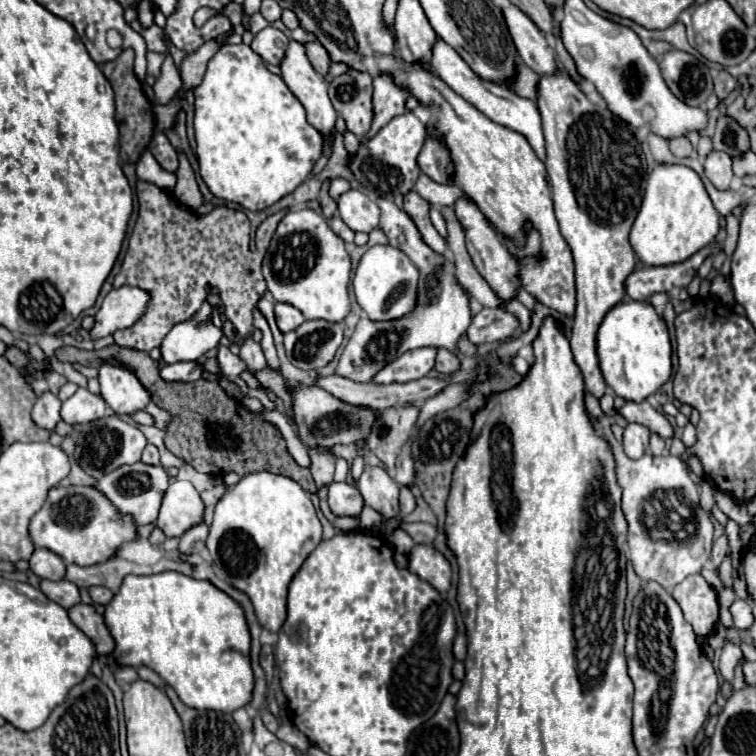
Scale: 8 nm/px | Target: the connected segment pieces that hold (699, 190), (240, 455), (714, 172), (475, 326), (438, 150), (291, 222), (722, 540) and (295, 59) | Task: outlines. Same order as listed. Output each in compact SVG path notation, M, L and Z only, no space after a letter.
M655 163L643 205L631 227L631 245L635 255L649 267L679 263L709 245L719 233L719 213L715 211L701 177L685 165Z
M109 345L103 347L101 351L81 351L75 347L61 347L55 351L55 357L59 361L81 363L91 367L99 367L101 363L113 359L115 363L131 369L141 381L141 385L151 393L151 401L171 415L165 427L165 447L175 457L195 467L195 471L211 477L223 477L229 471L235 471L239 475L269 471L297 481L305 491L317 491L309 469L301 469L289 455L279 429L273 423L265 421L259 413L249 411L247 407L243 407L243 403L229 397L217 381L207 379L199 379L195 383L165 381L159 375L159 363L153 361L149 353L119 345Z
M711 151L705 157L705 175L717 189L729 189L729 183L733 179L731 157L723 151Z
M481 309L471 321L467 337L475 345L499 343L511 337L517 329L519 329L519 319L513 313L503 309Z
M427 139L419 157L417 165L423 173L427 173L437 183L447 183L447 151L435 143L435 139Z
M291 209L283 215L271 239L267 255L263 259L263 277L267 281L267 289L271 291L273 299L277 303L293 305L305 315L305 319L323 319L331 323L341 323L351 311L347 291L351 279L351 259L349 253L345 251L345 241L337 237L327 225L327 221L313 209Z
M721 535L713 545L715 545L715 549L713 549L713 553L711 553L711 559L713 559L713 563L719 567L721 561L723 561L723 557L725 557L727 551L729 551L729 539L727 539L727 535Z
M291 41L285 53L285 59L281 63L281 77L287 83L287 87L291 89L291 93L301 101L301 105L307 111L307 121L323 135L323 137L335 137L335 119L337 113L329 101L327 95L327 87L329 83L311 67L311 63L307 63L307 55L303 51L303 45L297 41Z

